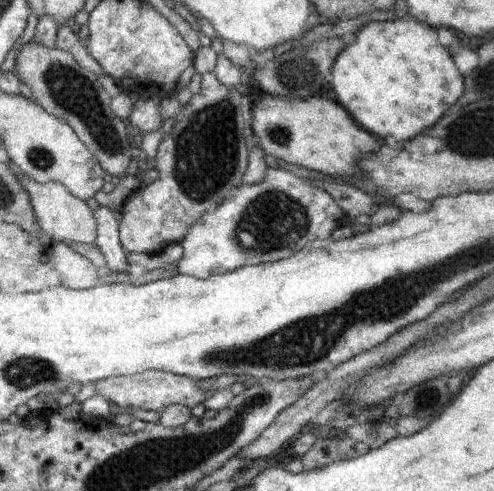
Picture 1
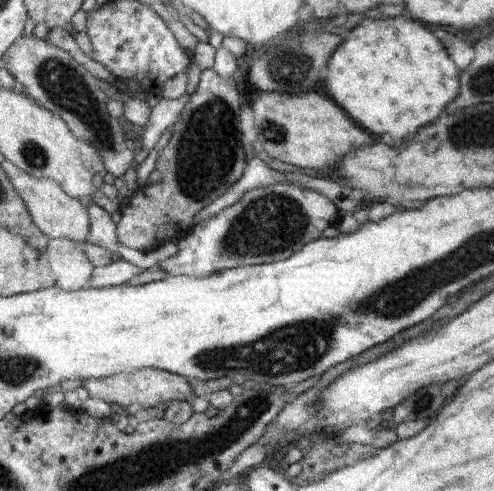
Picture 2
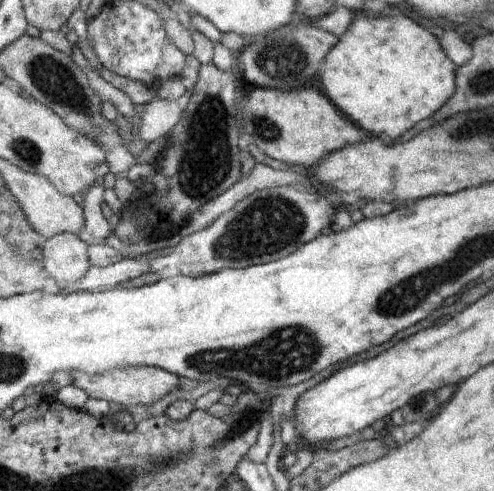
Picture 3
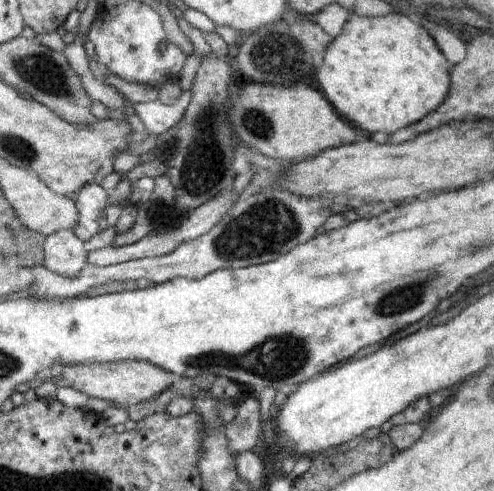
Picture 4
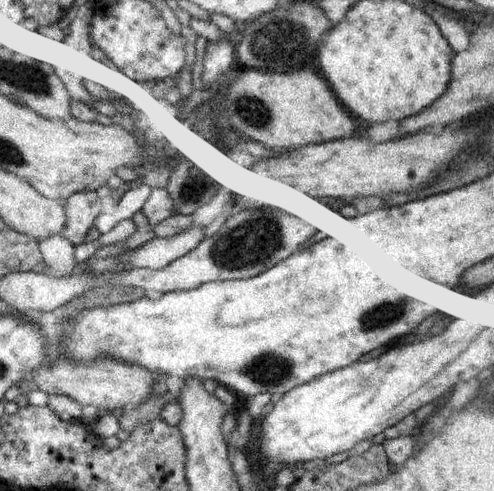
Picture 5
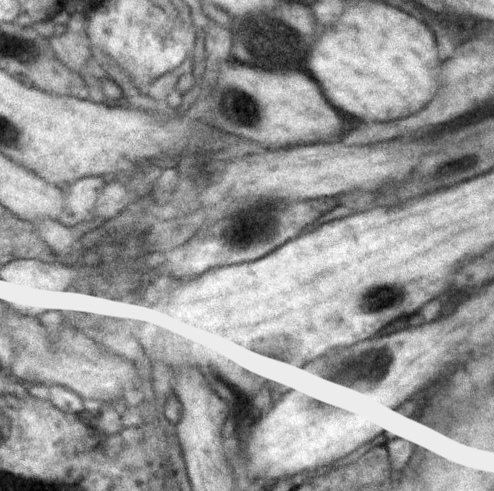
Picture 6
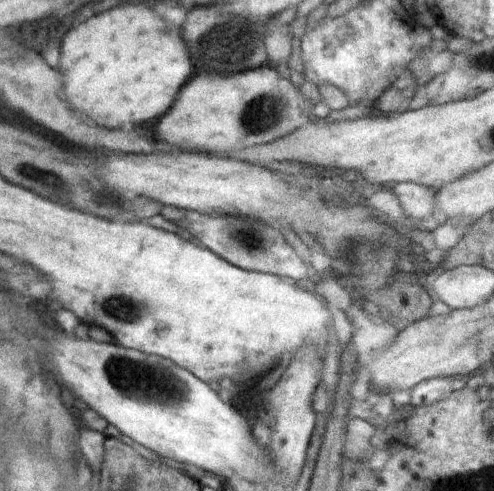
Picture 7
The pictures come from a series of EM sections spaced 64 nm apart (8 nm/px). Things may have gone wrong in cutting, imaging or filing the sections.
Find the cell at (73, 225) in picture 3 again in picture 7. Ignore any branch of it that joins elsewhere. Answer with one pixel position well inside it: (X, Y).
(475, 194)

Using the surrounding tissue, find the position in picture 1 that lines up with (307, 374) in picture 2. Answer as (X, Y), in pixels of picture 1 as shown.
(307, 374)

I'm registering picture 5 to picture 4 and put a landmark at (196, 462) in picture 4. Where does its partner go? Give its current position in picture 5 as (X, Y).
(190, 472)

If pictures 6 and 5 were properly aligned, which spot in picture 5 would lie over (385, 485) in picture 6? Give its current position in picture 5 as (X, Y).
(383, 485)

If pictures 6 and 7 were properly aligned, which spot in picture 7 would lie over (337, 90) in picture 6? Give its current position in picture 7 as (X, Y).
(158, 97)

